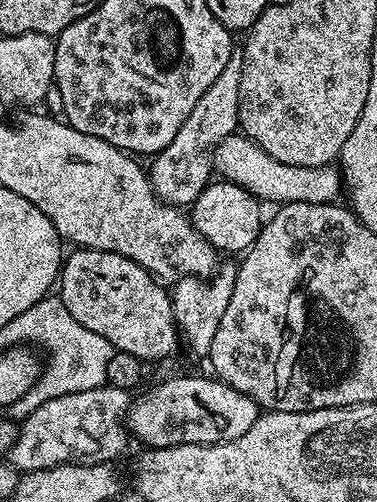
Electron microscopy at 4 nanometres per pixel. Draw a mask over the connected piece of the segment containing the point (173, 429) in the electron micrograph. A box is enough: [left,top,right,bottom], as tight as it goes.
[126,375,261,449]

